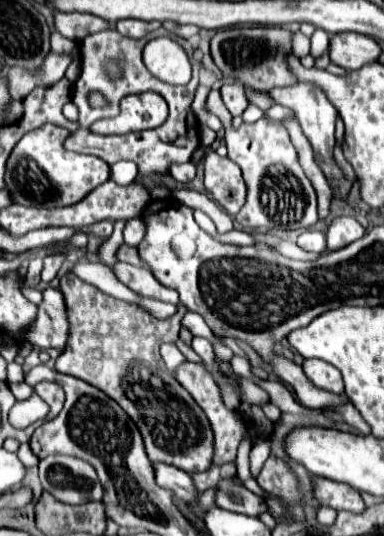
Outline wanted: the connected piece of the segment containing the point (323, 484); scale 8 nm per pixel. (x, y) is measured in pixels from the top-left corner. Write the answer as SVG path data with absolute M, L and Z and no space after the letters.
M315 478L315 496L321 504L327 504L335 510L347 510L353 514L365 512L361 494L347 484L339 484L327 478Z

